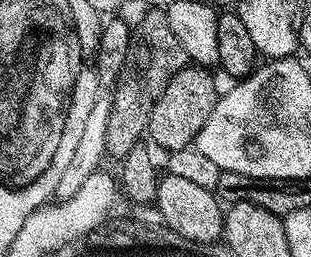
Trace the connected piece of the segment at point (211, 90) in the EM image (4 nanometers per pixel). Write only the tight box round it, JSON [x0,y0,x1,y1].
[148,66,219,153]

